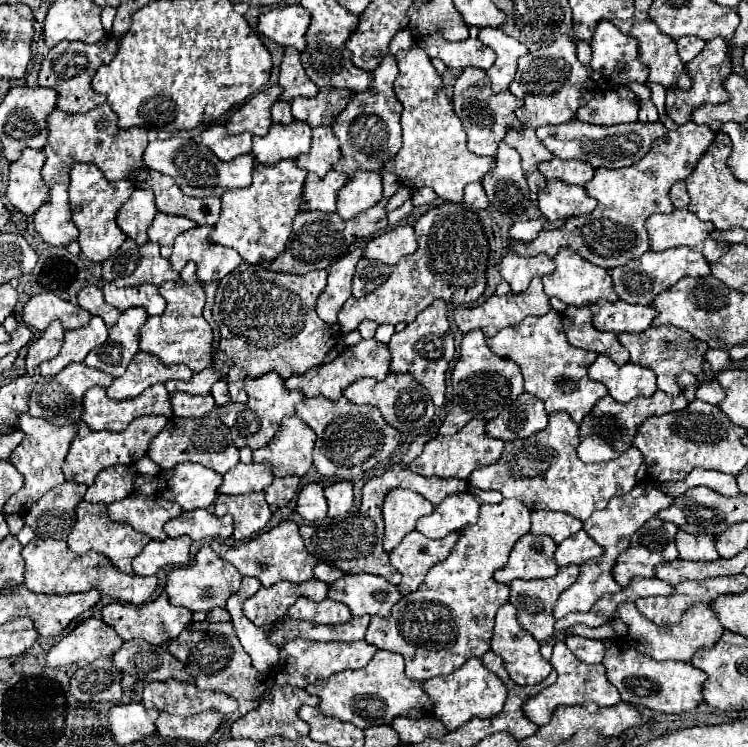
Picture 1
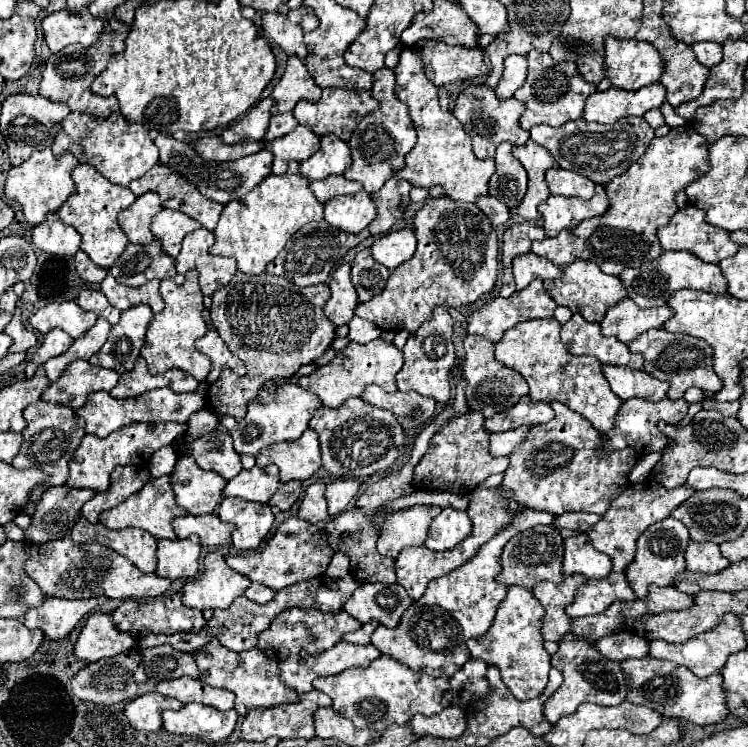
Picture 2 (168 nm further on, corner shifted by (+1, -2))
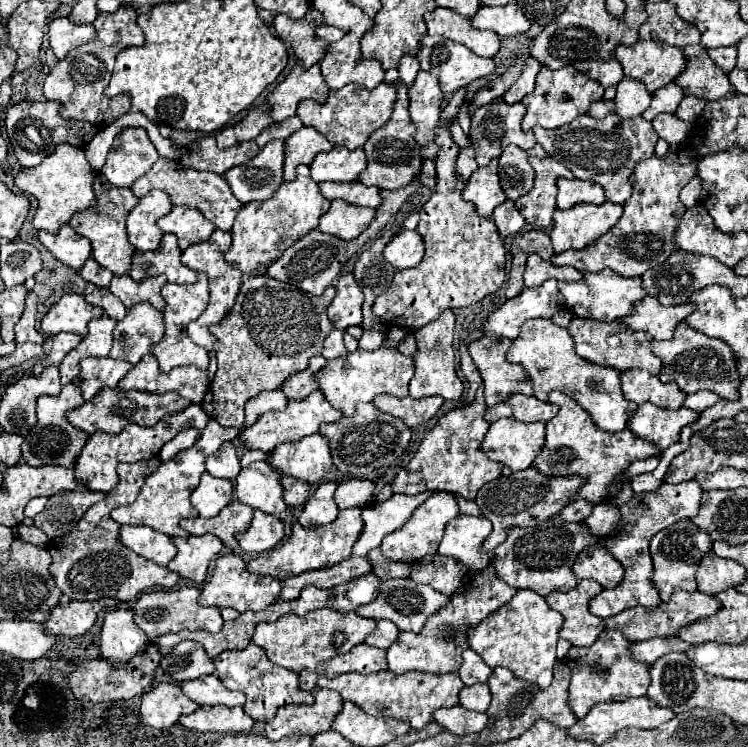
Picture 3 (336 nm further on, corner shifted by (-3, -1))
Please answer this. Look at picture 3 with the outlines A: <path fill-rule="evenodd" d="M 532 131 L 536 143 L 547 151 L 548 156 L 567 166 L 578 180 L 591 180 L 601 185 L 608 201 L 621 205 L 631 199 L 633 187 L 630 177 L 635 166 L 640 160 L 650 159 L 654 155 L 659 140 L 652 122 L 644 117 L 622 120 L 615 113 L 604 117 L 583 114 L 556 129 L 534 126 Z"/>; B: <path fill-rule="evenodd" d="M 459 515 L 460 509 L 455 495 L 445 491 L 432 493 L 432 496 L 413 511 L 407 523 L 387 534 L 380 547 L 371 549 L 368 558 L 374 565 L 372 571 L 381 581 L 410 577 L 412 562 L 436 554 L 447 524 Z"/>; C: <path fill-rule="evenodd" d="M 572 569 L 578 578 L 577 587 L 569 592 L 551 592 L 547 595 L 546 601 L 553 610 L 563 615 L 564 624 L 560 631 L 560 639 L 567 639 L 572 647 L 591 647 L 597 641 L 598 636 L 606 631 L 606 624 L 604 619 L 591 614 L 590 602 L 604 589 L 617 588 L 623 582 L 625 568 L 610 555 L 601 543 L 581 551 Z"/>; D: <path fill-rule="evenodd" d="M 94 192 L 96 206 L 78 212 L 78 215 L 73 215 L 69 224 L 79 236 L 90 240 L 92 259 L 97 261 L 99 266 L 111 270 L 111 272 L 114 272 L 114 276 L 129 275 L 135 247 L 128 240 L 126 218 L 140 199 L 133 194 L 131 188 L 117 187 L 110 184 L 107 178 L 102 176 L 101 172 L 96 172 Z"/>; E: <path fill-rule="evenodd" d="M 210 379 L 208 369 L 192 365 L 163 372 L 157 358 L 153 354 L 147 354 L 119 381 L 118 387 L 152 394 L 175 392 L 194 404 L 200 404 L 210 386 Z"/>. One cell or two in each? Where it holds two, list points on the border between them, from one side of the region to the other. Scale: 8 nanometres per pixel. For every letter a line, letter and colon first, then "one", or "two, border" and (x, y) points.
A: one
B: two, border (380, 547), (381, 554), (385, 558), (411, 563)
C: two, border (578, 579), (594, 579), (603, 589)
D: one
E: one

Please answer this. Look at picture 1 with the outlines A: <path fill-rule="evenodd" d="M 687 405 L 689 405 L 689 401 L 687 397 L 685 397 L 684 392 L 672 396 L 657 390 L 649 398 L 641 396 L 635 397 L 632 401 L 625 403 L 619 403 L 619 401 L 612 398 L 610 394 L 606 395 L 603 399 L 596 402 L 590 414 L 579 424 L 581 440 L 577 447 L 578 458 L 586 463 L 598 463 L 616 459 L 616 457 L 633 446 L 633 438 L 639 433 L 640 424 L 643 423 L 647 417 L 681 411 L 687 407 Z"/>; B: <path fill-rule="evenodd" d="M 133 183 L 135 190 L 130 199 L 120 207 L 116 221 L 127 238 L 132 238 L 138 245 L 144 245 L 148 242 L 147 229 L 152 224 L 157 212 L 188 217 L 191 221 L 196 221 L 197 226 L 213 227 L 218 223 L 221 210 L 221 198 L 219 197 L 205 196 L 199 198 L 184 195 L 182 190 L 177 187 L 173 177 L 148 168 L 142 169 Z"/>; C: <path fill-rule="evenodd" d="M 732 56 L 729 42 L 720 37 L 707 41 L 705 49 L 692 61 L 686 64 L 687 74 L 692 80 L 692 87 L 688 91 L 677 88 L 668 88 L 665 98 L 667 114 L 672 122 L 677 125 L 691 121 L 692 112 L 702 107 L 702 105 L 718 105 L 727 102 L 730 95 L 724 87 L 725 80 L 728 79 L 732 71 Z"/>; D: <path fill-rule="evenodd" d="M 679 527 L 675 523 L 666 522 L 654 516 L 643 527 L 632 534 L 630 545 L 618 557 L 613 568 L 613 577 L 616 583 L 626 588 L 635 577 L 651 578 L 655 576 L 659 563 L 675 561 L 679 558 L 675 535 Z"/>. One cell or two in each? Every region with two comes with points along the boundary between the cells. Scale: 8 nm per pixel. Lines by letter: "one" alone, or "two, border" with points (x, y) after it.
A: one
B: two, border (135, 188), (148, 189), (154, 196), (154, 203), (158, 211)
C: one
D: one

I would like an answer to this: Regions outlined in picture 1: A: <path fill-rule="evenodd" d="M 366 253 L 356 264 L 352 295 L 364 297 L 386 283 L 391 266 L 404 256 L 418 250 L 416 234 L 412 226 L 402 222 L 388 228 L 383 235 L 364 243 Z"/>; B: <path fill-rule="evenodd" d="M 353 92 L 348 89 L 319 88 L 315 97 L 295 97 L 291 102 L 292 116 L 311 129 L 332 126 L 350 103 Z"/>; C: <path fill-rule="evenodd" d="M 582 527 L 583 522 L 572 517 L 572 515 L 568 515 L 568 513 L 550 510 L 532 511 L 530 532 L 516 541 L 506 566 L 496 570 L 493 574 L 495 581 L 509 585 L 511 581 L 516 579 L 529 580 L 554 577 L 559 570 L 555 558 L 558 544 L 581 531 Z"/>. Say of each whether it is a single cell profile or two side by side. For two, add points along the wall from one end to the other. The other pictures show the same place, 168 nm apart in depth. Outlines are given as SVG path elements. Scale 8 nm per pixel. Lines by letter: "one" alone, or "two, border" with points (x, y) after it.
A: two, border (365, 256), (380, 260), (390, 266)
B: one
C: two, border (530, 532), (534, 534), (547, 534), (557, 544)

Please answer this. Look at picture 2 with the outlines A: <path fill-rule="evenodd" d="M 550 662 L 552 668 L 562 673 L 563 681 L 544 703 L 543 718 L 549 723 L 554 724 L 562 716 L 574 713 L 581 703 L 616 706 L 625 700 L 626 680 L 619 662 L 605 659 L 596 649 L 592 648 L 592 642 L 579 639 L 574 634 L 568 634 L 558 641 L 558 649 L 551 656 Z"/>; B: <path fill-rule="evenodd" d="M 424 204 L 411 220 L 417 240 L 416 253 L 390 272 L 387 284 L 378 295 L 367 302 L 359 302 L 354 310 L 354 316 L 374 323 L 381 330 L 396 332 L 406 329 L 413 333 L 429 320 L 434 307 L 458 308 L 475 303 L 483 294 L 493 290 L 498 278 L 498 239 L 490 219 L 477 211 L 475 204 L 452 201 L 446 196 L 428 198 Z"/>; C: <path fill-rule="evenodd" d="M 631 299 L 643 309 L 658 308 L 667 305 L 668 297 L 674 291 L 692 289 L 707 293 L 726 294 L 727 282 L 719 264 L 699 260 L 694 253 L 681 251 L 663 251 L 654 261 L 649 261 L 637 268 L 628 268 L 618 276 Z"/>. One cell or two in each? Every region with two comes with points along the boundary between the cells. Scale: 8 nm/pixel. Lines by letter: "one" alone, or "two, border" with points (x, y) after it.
A: one
B: one
C: one

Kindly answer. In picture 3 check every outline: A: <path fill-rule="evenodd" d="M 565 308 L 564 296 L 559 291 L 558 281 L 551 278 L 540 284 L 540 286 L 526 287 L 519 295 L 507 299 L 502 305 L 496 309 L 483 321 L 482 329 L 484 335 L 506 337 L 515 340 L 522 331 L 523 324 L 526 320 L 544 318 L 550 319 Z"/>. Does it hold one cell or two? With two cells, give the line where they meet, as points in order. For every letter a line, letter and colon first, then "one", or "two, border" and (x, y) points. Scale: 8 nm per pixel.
A: one

